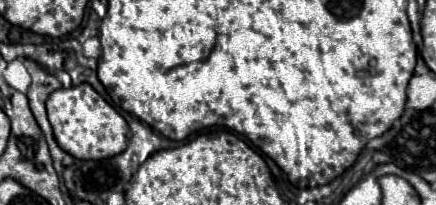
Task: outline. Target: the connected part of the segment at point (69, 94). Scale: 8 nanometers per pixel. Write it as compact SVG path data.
M89 83L53 91L47 99L47 117L59 147L77 159L101 161L123 153L127 147L127 121Z

